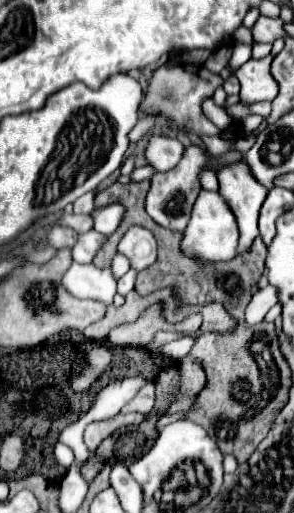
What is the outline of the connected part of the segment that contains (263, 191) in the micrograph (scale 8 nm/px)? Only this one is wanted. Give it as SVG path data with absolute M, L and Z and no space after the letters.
M245 160L223 164L217 170L219 190L227 204L231 206L239 224L239 254L249 250L253 238L259 234L257 218L259 208L267 196L267 188L255 180L251 168Z

